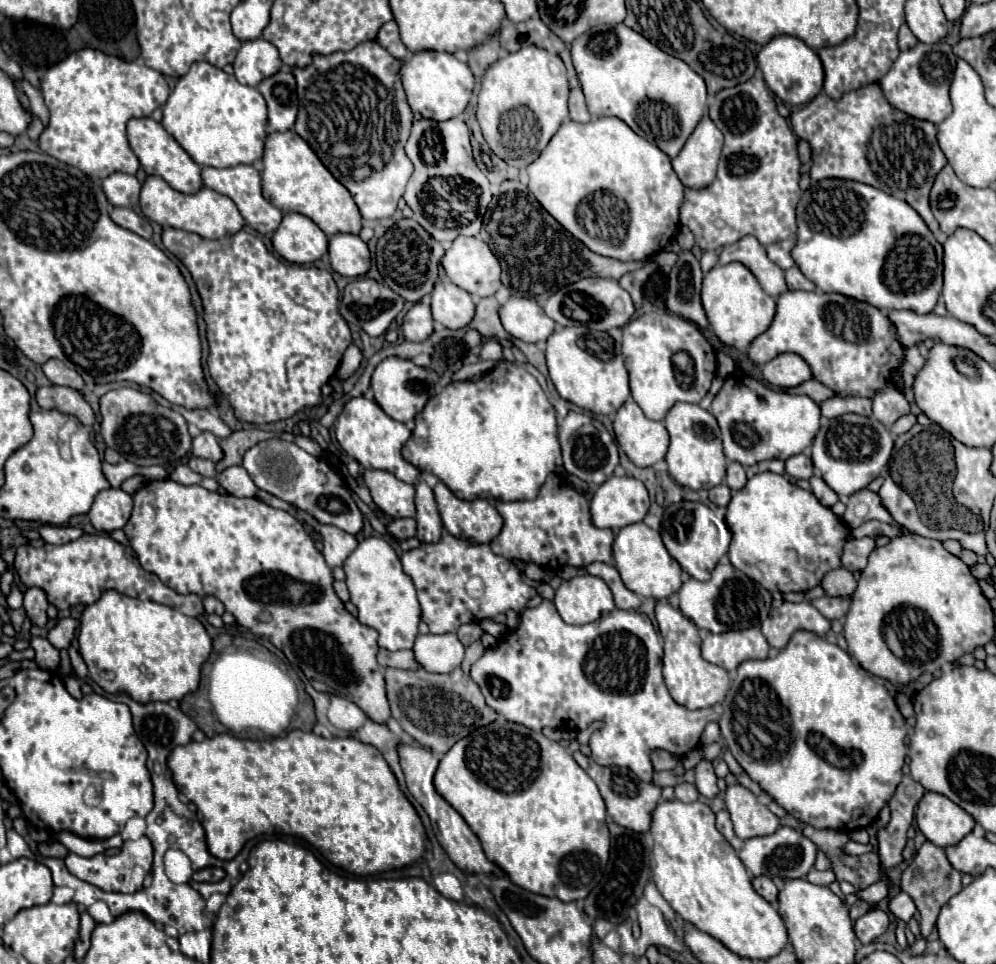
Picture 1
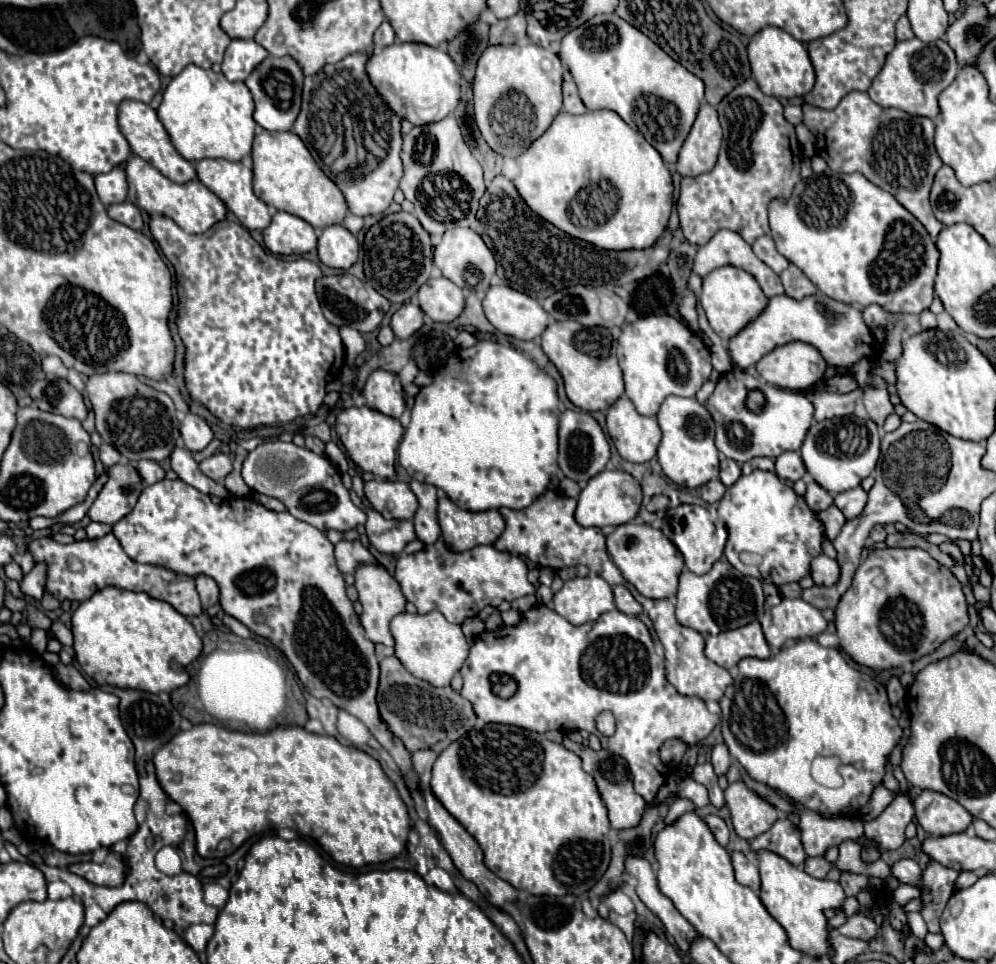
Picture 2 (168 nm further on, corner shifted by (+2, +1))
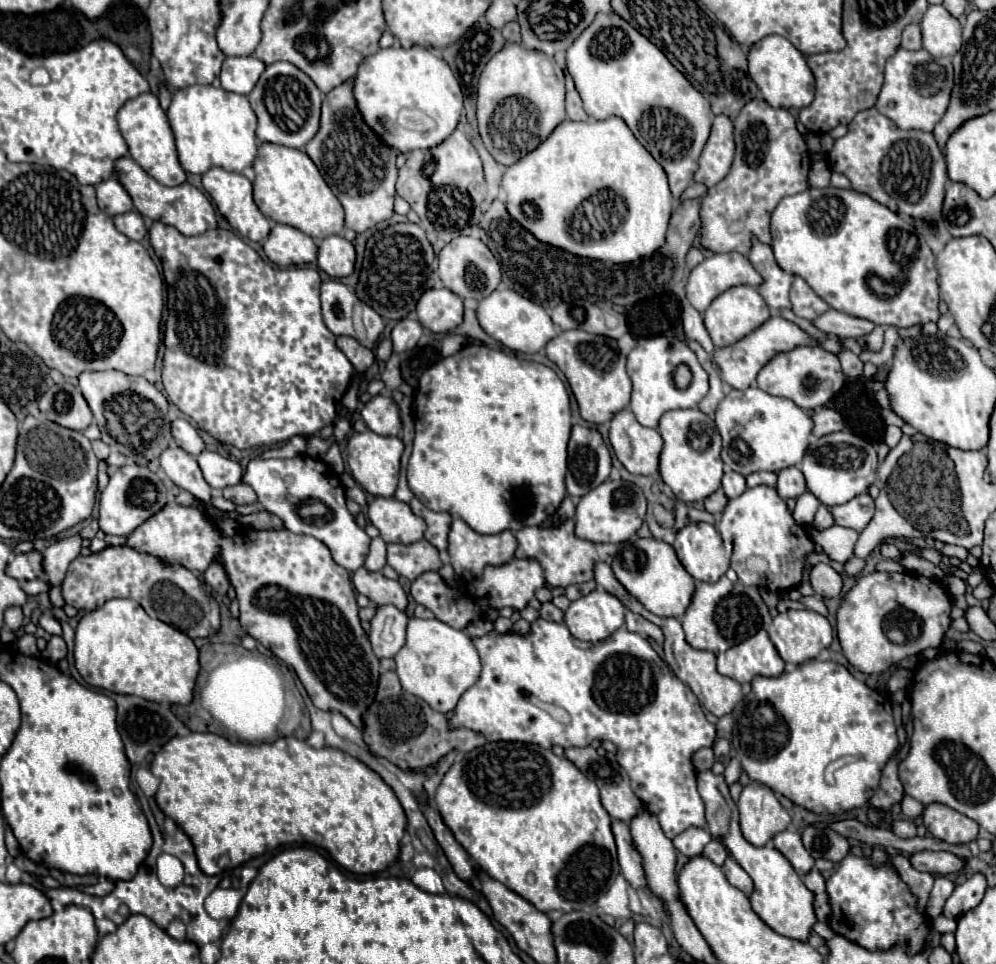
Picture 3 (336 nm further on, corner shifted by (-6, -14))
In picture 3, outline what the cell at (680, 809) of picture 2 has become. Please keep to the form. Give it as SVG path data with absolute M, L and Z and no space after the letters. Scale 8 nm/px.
M690 827L684 833L680 833L678 837L672 839L674 847L684 853L686 857L696 857L702 853L702 849L706 847L708 841L712 841L710 833L706 829L698 829L698 827Z

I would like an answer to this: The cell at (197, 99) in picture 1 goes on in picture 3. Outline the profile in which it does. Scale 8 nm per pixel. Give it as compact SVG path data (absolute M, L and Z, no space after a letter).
M190 85L172 95L168 119L176 137L180 165L186 173L206 173L212 165L226 171L244 171L252 165L256 143L256 115L244 95L228 93L212 85Z

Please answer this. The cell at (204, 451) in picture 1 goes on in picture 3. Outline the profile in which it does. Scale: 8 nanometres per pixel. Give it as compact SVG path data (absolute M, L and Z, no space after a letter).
M174 419L172 423L172 435L178 447L188 451L190 455L200 455L204 451L204 441L200 439L196 427L186 419Z

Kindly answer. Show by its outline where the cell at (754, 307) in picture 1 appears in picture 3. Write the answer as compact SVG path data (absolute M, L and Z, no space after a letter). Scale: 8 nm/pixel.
M738 285L730 287L710 303L710 307L704 311L704 325L712 337L712 343L716 347L726 347L730 343L736 343L756 327L760 327L768 317L770 309L766 307L766 301L758 293L758 289L750 285Z

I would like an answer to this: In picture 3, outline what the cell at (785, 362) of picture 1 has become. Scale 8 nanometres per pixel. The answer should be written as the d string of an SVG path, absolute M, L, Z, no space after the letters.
M800 345L790 351L774 355L758 373L756 383L762 391L770 395L780 395L792 399L798 407L812 411L816 407L826 405L844 385L844 373L840 369L840 361L834 353L818 347L818 345Z

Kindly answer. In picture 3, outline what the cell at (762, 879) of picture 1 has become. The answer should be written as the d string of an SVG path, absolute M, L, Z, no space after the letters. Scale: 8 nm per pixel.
M732 857L726 859L726 863L722 865L722 871L724 871L726 879L728 879L734 887L738 887L742 893L750 895L750 893L754 891L754 883L752 883L750 875L748 875Z

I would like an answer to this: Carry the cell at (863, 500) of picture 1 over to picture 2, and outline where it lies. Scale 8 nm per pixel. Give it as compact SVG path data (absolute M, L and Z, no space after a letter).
M858 486L858 488L846 490L842 494L836 494L834 504L840 508L840 512L846 516L846 520L852 520L862 514L862 510L866 506L866 498L868 498L868 494L862 490L862 486Z

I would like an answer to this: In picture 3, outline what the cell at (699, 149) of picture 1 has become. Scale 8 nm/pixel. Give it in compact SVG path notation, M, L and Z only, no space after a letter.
M718 115L712 123L710 139L700 155L700 167L694 175L694 181L704 183L706 187L720 183L732 167L734 149L734 123L726 115Z

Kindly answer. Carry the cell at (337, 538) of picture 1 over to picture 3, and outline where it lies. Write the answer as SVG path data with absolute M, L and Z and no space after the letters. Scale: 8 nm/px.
M360 567L354 573L352 583L354 583L356 591L360 595L366 595L376 607L394 605L400 611L406 611L406 607L408 607L408 597L406 597L406 591L402 589L402 585L398 581L386 579L382 573L372 573L372 571L366 571L364 567Z

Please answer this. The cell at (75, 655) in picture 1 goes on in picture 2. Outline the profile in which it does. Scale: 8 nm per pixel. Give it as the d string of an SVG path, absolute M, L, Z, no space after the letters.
M54 622L50 630L52 630L54 638L56 638L56 640L58 640L62 646L72 647L73 634L70 628L66 628L62 622Z

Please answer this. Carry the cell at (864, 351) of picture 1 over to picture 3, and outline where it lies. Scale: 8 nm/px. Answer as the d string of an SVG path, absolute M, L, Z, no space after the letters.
M770 317L766 323L762 323L758 329L754 329L750 335L742 337L738 343L732 343L728 347L720 347L720 349L714 349L714 355L712 355L712 361L714 365L718 367L718 373L720 373L720 379L724 383L728 383L732 389L746 389L754 383L758 371L776 355L776 353L782 353L782 351L790 351L794 347L800 347L800 345L820 345L824 347L826 351L832 351L832 353L838 353L840 351L840 341L838 339L828 339L828 341L816 341L812 339L808 333L804 333L798 325L782 319L782 317Z

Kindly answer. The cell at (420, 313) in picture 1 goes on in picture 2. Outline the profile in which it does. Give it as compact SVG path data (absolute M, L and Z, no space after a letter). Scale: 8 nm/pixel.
M406 302L402 308L398 308L392 316L392 330L396 338L410 338L416 334L424 324L424 312L416 302Z

